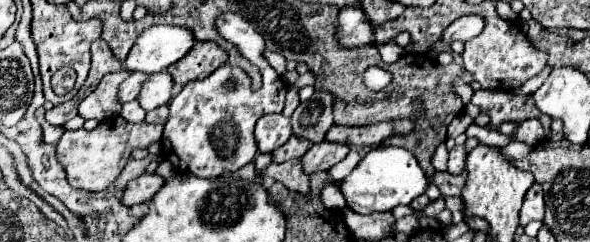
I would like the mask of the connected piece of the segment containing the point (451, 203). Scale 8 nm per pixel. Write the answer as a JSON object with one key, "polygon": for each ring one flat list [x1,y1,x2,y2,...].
{"polygon":[[449,196,445,198,446,207,452,212,450,225,457,224,464,219,464,203,461,196]]}

